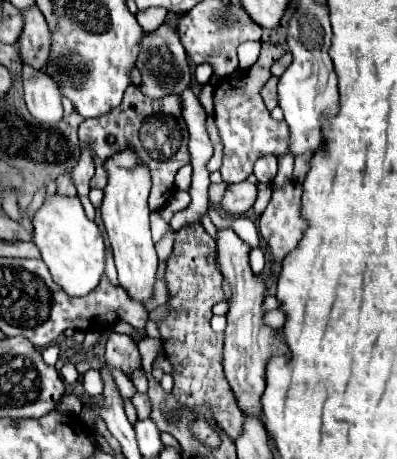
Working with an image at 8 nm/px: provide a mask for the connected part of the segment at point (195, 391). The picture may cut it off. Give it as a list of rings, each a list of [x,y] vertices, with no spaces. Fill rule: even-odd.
[[[200,224],[176,232],[174,250],[168,258],[164,278],[170,292],[170,314],[158,324],[158,328],[164,342],[164,354],[174,364],[172,394],[184,408],[194,408],[198,404],[208,406],[218,426],[222,426],[234,440],[236,434],[240,434],[240,408],[222,370],[224,334],[210,328],[212,306],[224,300],[222,274],[216,260],[216,242]]]

